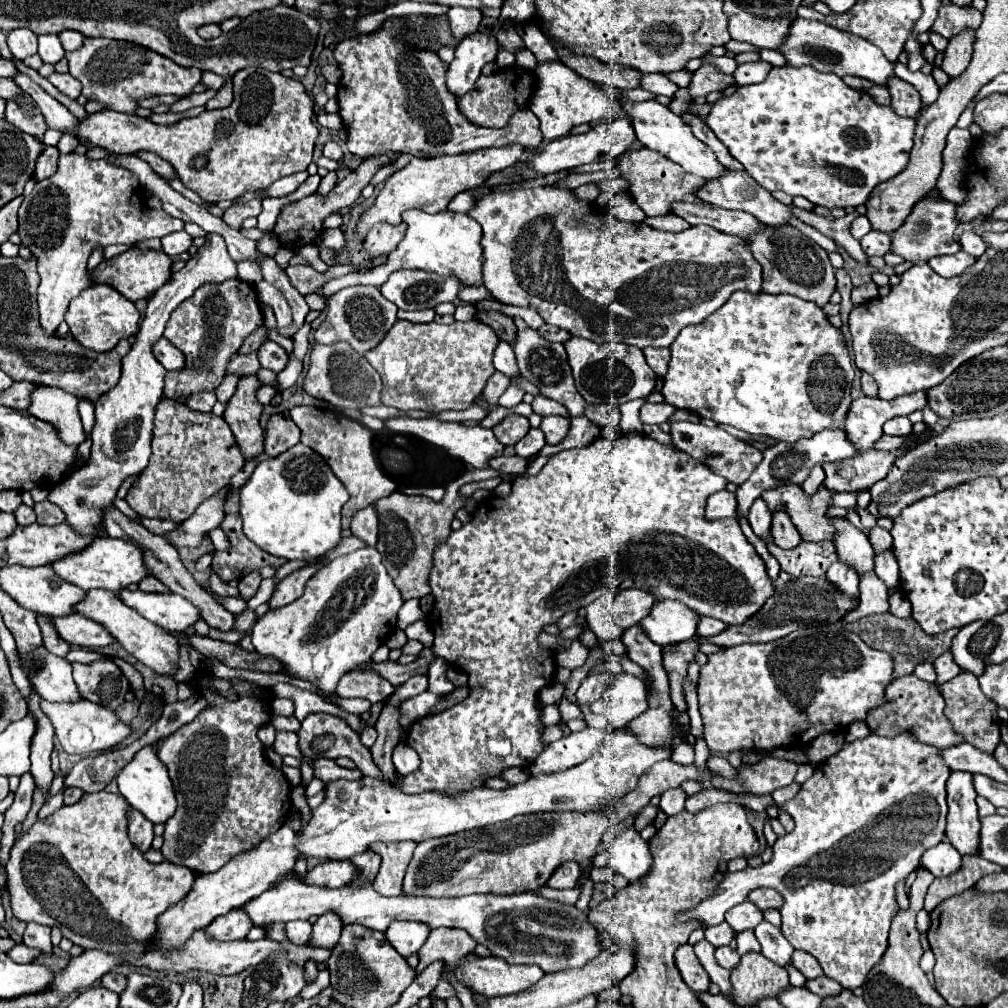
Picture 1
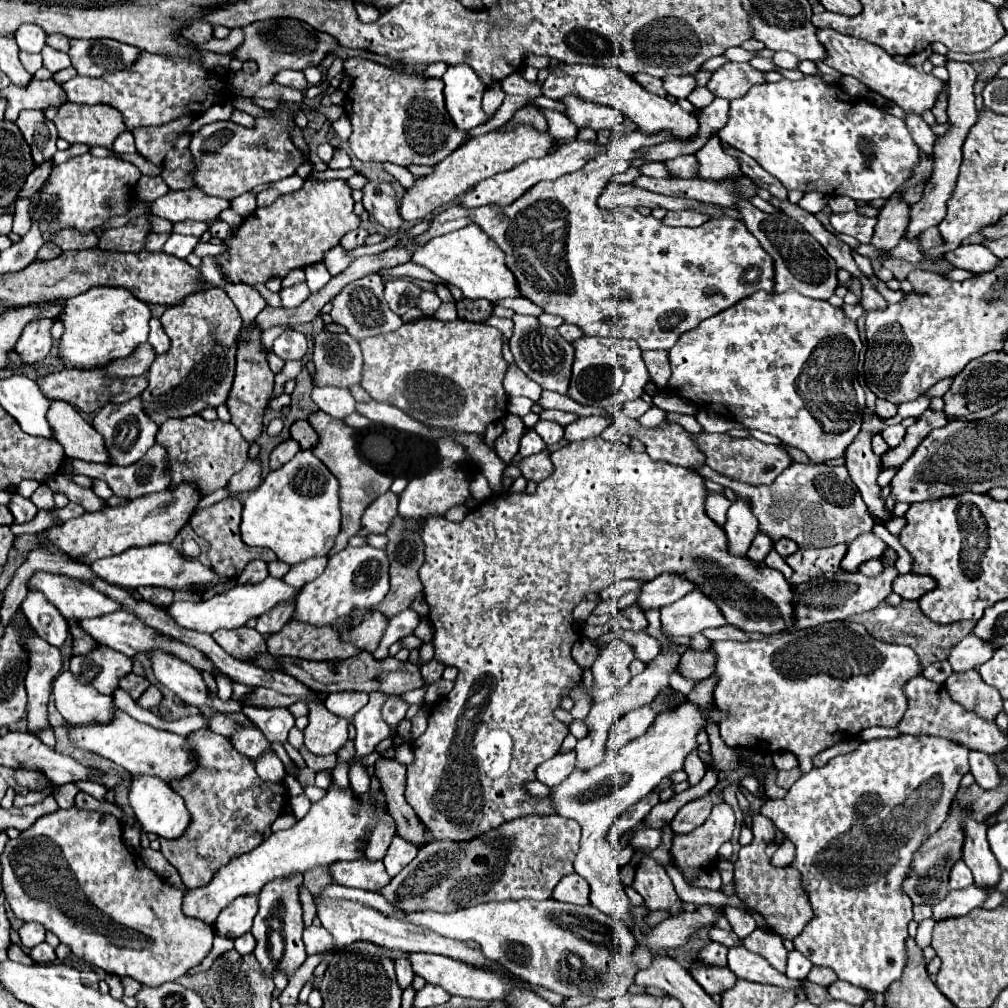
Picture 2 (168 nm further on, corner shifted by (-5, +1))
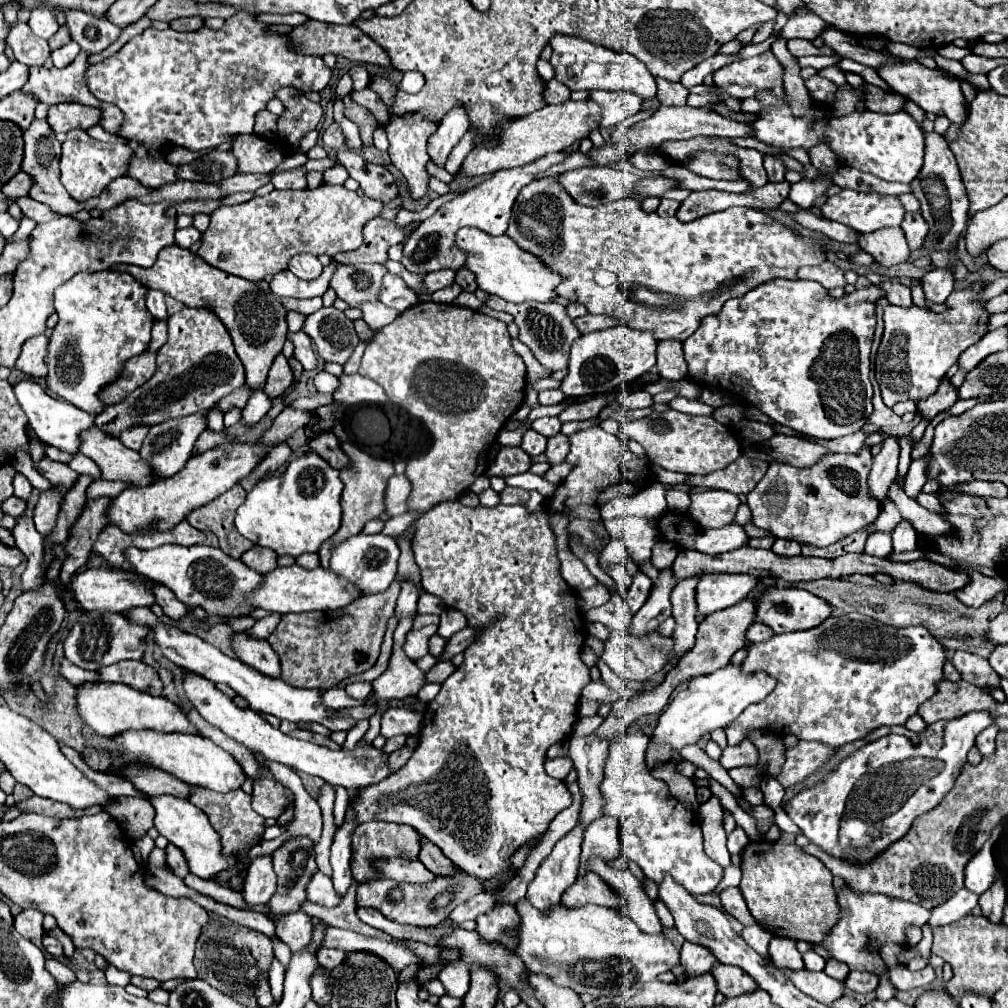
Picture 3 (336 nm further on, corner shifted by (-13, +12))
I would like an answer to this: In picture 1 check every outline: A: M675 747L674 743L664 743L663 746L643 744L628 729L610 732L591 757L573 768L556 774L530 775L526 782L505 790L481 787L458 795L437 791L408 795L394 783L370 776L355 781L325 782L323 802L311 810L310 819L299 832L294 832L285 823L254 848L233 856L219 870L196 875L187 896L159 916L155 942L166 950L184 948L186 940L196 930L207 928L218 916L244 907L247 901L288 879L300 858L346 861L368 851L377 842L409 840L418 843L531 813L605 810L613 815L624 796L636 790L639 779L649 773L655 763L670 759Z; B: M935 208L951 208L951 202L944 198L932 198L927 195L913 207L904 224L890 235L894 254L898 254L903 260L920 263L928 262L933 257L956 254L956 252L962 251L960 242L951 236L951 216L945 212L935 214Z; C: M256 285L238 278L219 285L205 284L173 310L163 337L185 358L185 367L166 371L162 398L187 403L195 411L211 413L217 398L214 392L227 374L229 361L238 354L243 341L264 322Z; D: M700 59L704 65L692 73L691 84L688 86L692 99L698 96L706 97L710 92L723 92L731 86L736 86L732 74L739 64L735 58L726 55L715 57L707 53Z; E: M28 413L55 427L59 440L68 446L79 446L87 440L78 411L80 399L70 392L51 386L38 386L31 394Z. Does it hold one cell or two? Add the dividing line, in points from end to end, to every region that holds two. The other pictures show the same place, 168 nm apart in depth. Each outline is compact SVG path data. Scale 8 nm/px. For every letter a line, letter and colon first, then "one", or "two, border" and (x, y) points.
A: one
B: one
C: two, border (213, 391), (193, 393), (186, 402)
D: two, border (704, 64), (712, 63), (724, 73), (731, 75)
E: one

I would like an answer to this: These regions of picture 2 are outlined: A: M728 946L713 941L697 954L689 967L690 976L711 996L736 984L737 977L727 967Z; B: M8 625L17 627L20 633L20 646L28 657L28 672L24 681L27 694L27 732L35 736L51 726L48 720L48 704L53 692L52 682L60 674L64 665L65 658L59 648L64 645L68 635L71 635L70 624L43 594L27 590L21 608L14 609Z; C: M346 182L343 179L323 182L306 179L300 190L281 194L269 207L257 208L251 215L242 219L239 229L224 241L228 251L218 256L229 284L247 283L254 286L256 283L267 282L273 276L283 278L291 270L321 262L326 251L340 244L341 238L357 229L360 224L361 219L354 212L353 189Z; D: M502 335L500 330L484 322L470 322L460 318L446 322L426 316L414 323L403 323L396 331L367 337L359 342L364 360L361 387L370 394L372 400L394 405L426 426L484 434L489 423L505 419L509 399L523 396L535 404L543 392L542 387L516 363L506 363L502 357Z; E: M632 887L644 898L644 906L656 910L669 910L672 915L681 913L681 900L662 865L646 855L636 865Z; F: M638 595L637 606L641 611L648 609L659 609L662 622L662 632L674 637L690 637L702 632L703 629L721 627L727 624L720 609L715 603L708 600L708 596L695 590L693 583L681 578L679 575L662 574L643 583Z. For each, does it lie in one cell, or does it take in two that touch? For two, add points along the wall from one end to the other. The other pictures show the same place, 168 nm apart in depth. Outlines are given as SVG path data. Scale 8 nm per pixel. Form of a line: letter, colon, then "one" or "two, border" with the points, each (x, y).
A: two, border (696, 959), (708, 964), (726, 966)
B: two, border (22, 607), (23, 613), (33, 629), (48, 642), (59, 647)
C: one
D: two, border (508, 364), (502, 377), (502, 386), (508, 399)
E: one
F: two, border (694, 590), (676, 600), (659, 609)

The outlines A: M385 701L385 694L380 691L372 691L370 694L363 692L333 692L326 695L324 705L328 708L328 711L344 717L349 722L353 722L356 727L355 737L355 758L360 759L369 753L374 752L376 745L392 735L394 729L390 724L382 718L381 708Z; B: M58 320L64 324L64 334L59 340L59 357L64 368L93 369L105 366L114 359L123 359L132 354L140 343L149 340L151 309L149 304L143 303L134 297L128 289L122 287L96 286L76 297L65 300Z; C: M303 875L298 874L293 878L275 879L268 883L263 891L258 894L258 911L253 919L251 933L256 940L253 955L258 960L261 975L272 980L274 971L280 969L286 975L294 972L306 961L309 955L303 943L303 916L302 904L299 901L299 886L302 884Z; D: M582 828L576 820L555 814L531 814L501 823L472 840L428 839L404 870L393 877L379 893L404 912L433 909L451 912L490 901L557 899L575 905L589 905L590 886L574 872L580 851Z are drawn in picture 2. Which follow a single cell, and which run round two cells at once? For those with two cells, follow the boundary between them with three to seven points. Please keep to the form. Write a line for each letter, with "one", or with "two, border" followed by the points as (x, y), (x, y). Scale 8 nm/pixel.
A: two, border (369, 694), (367, 702), (351, 721)
B: one
C: one
D: two, border (573, 872), (566, 874), (553, 887), (552, 897)

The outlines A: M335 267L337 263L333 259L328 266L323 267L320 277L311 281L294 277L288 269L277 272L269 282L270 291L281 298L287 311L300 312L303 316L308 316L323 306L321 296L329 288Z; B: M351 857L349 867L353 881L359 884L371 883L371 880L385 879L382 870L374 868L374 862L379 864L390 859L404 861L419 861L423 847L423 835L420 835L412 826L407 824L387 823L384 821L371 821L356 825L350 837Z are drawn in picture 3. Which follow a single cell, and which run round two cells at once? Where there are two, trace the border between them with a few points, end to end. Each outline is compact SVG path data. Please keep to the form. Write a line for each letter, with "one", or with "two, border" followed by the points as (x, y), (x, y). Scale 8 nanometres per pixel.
A: two, border (320, 297), (283, 297), (281, 299)
B: one

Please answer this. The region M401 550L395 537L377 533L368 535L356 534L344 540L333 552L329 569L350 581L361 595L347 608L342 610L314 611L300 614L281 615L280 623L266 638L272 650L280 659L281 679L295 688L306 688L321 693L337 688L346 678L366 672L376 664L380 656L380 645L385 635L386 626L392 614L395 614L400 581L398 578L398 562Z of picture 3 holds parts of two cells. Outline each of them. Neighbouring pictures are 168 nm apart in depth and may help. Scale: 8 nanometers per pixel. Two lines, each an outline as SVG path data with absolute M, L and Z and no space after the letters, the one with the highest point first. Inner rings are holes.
M377 533L368 535L356 534L344 540L333 552L329 569L350 581L361 595L375 594L384 591L393 580L398 578L398 562L401 550L395 537Z
M397 578L384 591L360 595L342 610L281 615L280 623L266 638L279 656L281 679L295 688L324 693L337 688L346 678L372 668L380 656L380 645L388 620L395 614L400 589Z

